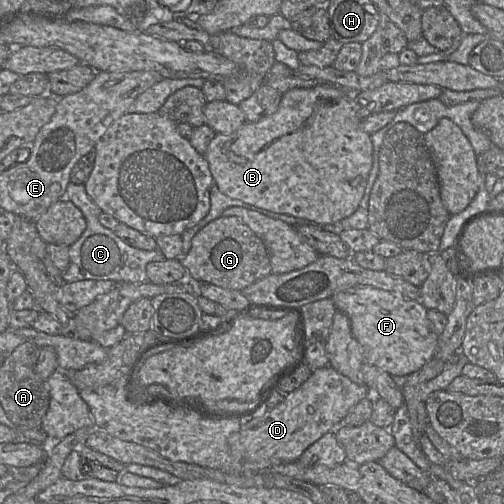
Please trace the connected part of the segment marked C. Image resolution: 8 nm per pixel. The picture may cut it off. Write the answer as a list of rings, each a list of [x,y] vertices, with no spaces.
[[[70,182],[65,191],[65,198],[82,211],[86,219],[86,229],[81,237],[69,246],[69,266],[62,273],[64,283],[73,283],[80,280],[111,280],[117,283],[133,284],[149,283],[146,266],[150,262],[165,260],[162,252],[158,248],[146,251],[132,247],[113,231],[104,227],[99,221],[102,210],[87,195],[84,184]]]

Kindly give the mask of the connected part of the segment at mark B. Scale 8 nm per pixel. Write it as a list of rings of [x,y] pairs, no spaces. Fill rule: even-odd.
[[[320,82],[311,88],[292,88],[282,94],[279,107],[272,115],[264,117],[257,122],[245,122],[238,130],[231,134],[216,133],[204,156],[219,191],[232,199],[238,199],[274,213],[288,214],[306,219],[317,225],[335,224],[352,215],[359,207],[365,193],[365,187],[373,163],[371,135],[361,129],[361,121],[363,119],[358,117],[359,105],[356,102],[356,96],[359,92],[344,89],[326,82]]]

